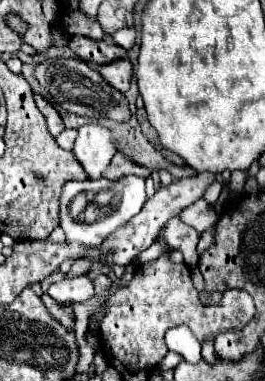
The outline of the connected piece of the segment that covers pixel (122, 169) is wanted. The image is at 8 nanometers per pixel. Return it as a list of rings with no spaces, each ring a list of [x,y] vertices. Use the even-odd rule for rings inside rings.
[[[117,152],[111,160],[110,167],[104,172],[104,177],[111,181],[117,181],[128,175],[139,175],[147,178],[150,176],[150,171],[143,166],[133,163],[121,152]]]

